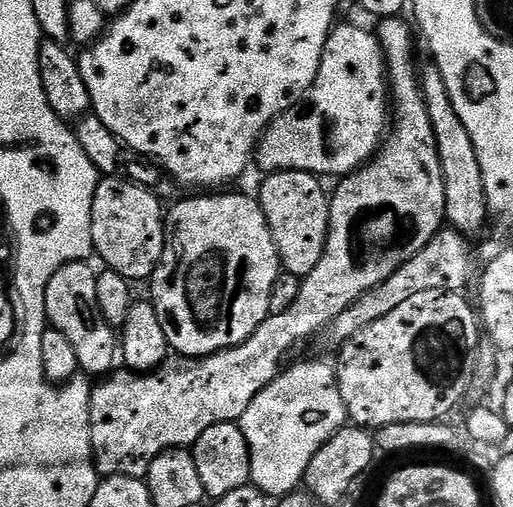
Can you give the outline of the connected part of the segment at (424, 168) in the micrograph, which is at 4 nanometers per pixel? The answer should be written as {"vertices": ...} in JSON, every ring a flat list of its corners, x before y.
{"vertices":[[384,17,379,20,380,23,380,31,378,30,378,38,380,41,381,47,384,48,384,56,386,58,386,74,390,80,390,97,391,100,394,102,394,126,391,128,390,134,385,138,381,148,379,151,376,152,375,155,372,156,371,160,367,163,364,164,363,167,360,168,359,171,354,171,350,175,345,175,343,178,339,180,340,183,336,187,336,192,333,190,330,195,330,221,328,222,328,240,326,241,326,245,324,246,324,256,322,257,322,261,318,261,318,265,314,265,314,269,309,273,309,275,303,276,302,282,304,283,300,287,300,292,297,293,296,295,296,300,293,301,292,304,289,305,288,308,285,309,285,311,280,311,277,310,275,313,269,314,269,317,266,321,262,321,262,325,258,325,258,329,256,332,253,333,247,339,245,343,242,345,238,345,237,347,231,347,230,349,226,349,225,351,219,351,218,353,214,353,213,355,205,355,201,358,198,359,189,359,187,357,172,357,169,358,167,363,163,363,162,366,156,368,155,371,149,371,147,373,137,373,134,371,130,371,127,369,116,369,111,372,103,380,104,383,99,387,99,385,93,386,92,388,92,449,94,452,94,462,96,465,96,470,99,472,101,476,107,477,110,475,135,475,137,477,144,477,147,476,148,474,148,464,152,462,153,459,156,459,158,456,160,456,161,453,164,451,170,451,174,447,183,447,185,449,191,448,197,441,198,437,202,437,202,433,206,433,206,429,210,429,210,425,218,425,219,423,235,423,239,421,239,419,242,417,242,413,246,413,246,409,250,409,250,401,254,401,254,397,258,397,258,393,262,393,262,389,266,389,266,385,270,385,270,381,274,381,277,377,277,375,280,374,282,368,285,366,284,363,284,354,287,353,287,351,292,351,295,349,296,346,299,345,299,343,304,343,307,341,307,339,312,339,315,340,317,336,323,332,324,328,329,327,329,325,334,321,334,317,338,317,338,313,342,313,342,309,346,309,350,305,354,305,354,301,358,301,358,297,362,297,362,293,366,293,370,289,374,289,374,285,380,285,382,281,386,281,386,277,390,277,390,273,394,273,398,269,402,269,402,265,406,265,406,261,410,261,410,257,414,257,419,253,419,251,424,248,427,243,435,237,435,235,438,234,438,232,441,231,441,229,445,226,446,220,445,220,445,215,446,215,446,177,444,176,443,173,443,161,442,157,439,156,439,145,438,145,438,137,435,136,435,129,434,125,431,123,430,119,430,113,428,112,427,109,427,102,424,100,424,90,421,87,421,82,420,82,420,74,421,72,418,70,418,64,416,65,416,47,414,44,412,44,412,31,413,28,410,26,408,28,408,23,406,20,404,20,404,17]]}

